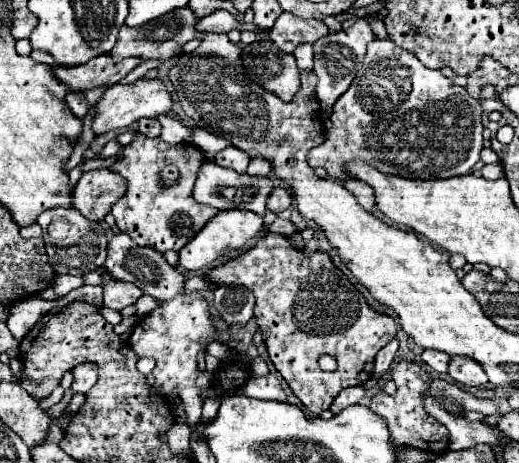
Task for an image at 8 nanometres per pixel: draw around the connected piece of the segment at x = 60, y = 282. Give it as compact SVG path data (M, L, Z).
M57 275L51 283L51 287L59 299L65 297L71 289L77 289L81 285L83 285L83 277L73 277L73 275Z

